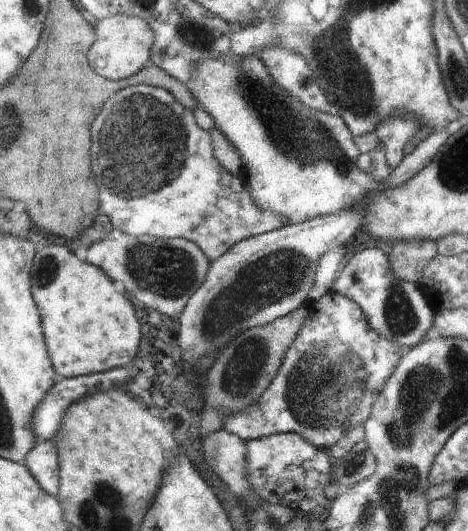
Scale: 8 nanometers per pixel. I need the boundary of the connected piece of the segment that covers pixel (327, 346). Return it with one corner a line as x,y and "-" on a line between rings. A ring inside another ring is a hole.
329,291
317,301
307,303
308,314
296,338
284,355
277,375
255,401
255,405
227,413
223,430
238,435
242,440
256,440
278,432
297,432
316,448
328,450
353,426
364,425
385,382
394,374
395,367
408,347
385,339
367,321
366,315
354,299

